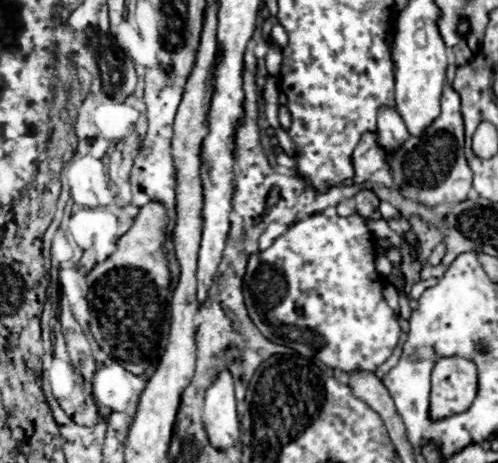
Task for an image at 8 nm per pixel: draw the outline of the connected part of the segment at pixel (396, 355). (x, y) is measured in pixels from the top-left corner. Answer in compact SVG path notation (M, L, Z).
M400 339L400 343L398 343L398 347L394 349L394 353L392 353L392 357L386 361L386 363L382 363L378 369L376 369L376 373L378 373L378 377L384 377L396 363L398 363L398 359L400 359L400 355L402 355L402 345L404 345L404 341Z

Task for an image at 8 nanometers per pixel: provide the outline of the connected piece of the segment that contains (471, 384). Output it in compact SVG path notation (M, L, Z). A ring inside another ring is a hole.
M446 357L434 365L430 415L442 419L466 411L478 393L476 365L462 357Z

